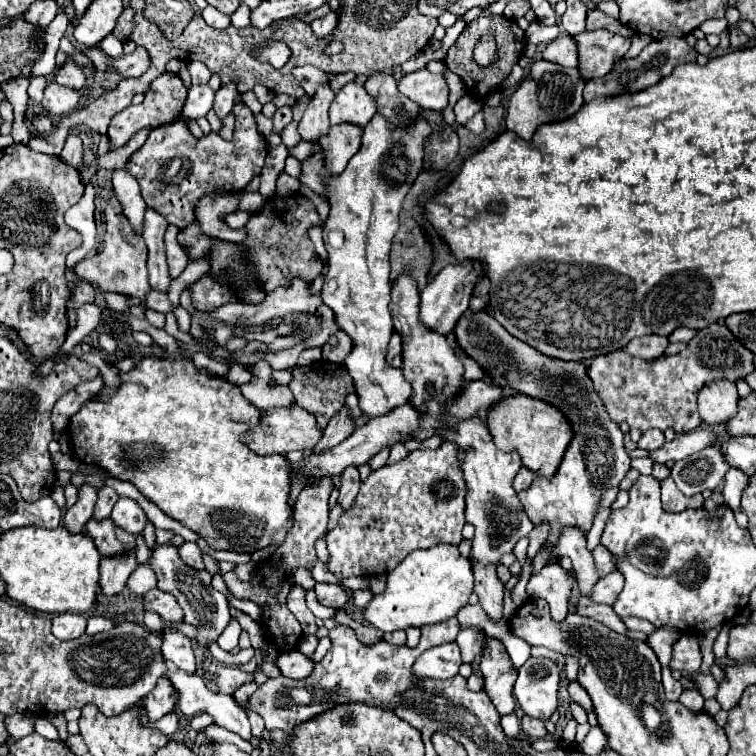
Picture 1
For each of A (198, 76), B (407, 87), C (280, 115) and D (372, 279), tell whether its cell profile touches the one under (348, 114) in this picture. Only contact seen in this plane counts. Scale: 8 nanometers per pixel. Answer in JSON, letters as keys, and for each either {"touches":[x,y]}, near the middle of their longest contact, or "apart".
{"A":"apart","B":"apart","C":"apart","D":{"touches":[370,119]}}

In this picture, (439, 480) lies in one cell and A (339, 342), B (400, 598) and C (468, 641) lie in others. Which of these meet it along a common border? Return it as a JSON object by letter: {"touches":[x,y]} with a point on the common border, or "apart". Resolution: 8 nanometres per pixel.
{"A":"apart","B":{"touches":[420,549]},"C":"apart"}

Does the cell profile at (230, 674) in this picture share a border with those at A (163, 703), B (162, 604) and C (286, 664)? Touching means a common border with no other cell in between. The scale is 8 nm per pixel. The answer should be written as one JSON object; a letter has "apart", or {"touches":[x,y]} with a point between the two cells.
{"A":"apart","B":"apart","C":"apart"}

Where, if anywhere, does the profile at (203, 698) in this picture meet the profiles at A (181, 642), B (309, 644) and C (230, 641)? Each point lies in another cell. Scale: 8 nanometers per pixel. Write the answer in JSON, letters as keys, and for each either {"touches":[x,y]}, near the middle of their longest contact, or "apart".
{"A":{"touches":[178,667]},"B":"apart","C":"apart"}

